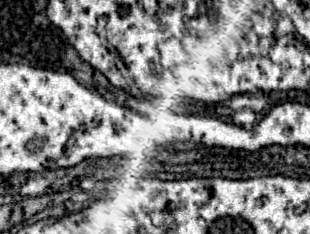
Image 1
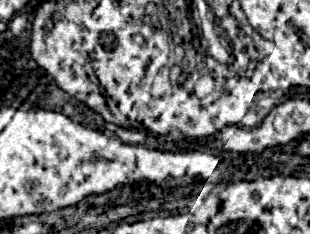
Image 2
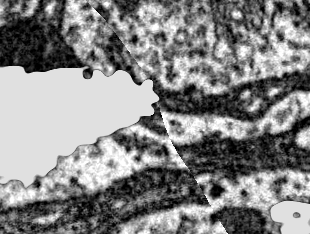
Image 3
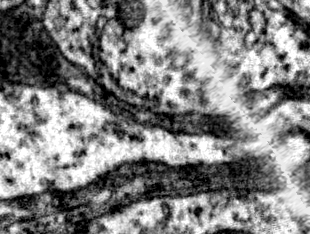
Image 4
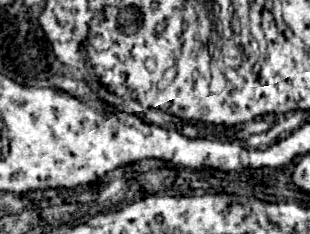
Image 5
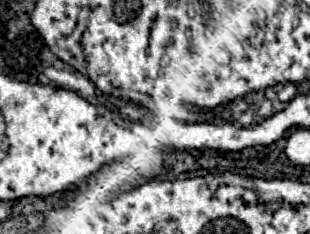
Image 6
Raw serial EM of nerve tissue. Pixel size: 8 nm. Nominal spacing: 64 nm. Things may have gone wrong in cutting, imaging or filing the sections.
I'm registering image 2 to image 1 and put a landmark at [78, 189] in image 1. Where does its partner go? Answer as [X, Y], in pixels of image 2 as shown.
[79, 227]

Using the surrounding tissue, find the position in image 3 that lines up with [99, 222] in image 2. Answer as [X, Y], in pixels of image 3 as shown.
[127, 209]

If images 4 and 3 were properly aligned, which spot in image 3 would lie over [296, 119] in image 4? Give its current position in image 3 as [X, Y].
[307, 105]

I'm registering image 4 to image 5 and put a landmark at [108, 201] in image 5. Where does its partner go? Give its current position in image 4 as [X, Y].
[105, 203]

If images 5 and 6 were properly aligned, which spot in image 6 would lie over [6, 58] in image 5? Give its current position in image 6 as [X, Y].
[2, 58]

